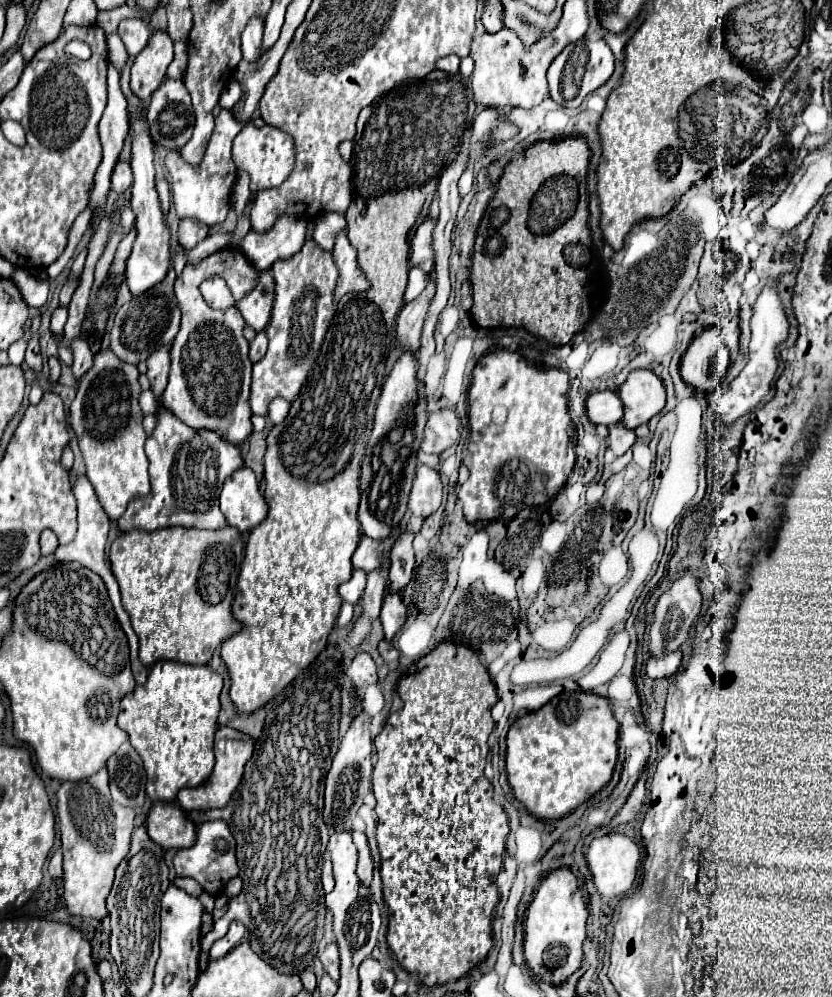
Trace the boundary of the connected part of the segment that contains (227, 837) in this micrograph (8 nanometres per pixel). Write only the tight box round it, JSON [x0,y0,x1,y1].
[173,821,239,897]

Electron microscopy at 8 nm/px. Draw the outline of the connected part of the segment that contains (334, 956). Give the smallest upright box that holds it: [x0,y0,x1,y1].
[319,943,339,981]

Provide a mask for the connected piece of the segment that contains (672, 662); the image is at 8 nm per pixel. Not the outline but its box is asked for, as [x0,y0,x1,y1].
[647,651,681,679]

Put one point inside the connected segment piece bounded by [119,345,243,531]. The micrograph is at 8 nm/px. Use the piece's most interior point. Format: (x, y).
(188, 466)

